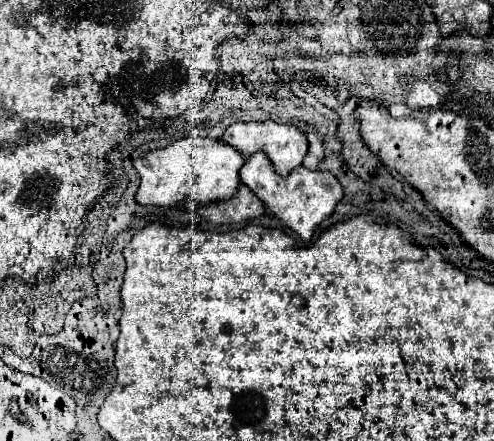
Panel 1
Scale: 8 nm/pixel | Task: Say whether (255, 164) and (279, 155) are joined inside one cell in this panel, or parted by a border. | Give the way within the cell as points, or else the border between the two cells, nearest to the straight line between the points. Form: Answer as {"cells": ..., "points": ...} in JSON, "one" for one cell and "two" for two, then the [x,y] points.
{"cells":"two","points":[[245,158],[257,152],[265,153],[266,157],[272,162],[274,171],[285,178],[289,177],[290,173],[302,164]]}

